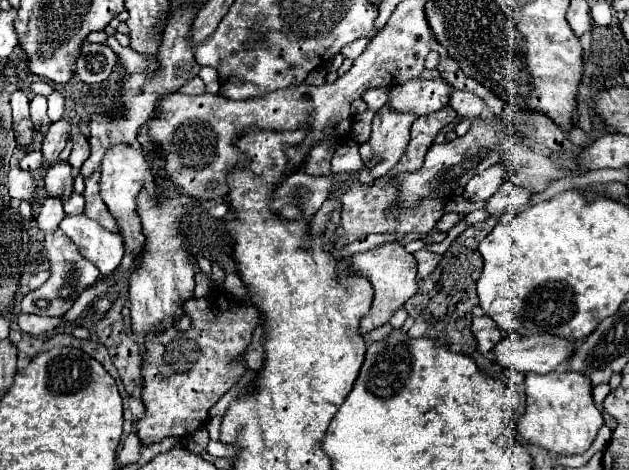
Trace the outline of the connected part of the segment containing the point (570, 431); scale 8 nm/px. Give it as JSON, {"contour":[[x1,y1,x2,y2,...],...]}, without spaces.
{"contour":[[552,372,552,374,526,374,526,410,518,420,518,432,530,444,542,446,554,454,582,454,586,452,598,430,604,426,604,418,592,400,592,384,588,384,588,376,580,376,578,372]]}

